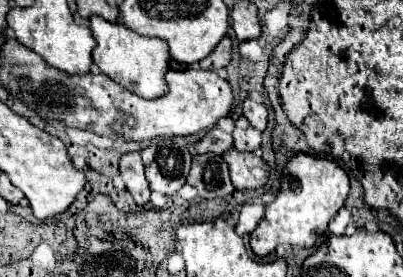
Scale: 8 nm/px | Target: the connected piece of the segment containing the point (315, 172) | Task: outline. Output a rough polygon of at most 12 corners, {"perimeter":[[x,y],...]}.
{"perimeter":[[304,153],[250,239],[258,257],[280,243],[310,249],[340,211],[350,179]]}

